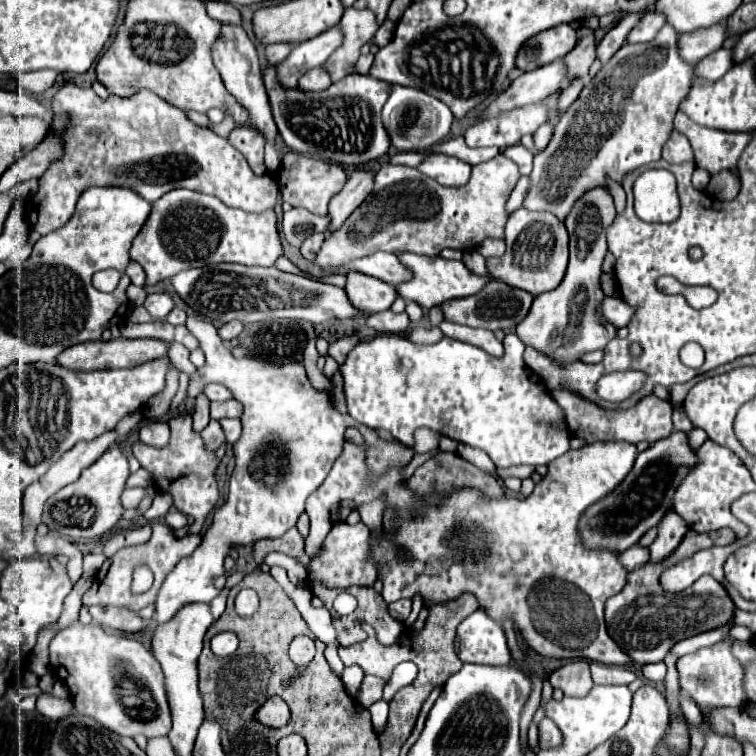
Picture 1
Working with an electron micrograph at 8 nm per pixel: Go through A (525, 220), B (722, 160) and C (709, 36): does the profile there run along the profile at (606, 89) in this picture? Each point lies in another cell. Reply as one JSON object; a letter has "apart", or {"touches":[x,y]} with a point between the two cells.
{"A":{"touches":[544,211]},"B":{"touches":[673,120]},"C":{"touches":[679,54]}}

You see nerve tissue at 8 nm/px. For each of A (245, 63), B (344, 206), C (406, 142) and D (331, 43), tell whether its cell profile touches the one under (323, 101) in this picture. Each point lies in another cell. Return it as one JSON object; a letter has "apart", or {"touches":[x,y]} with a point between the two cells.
{"A":{"touches":[269,101]},"B":{"touches":[356,167]},"C":{"touches":[382,119]},"D":{"touches":[279,82]}}

